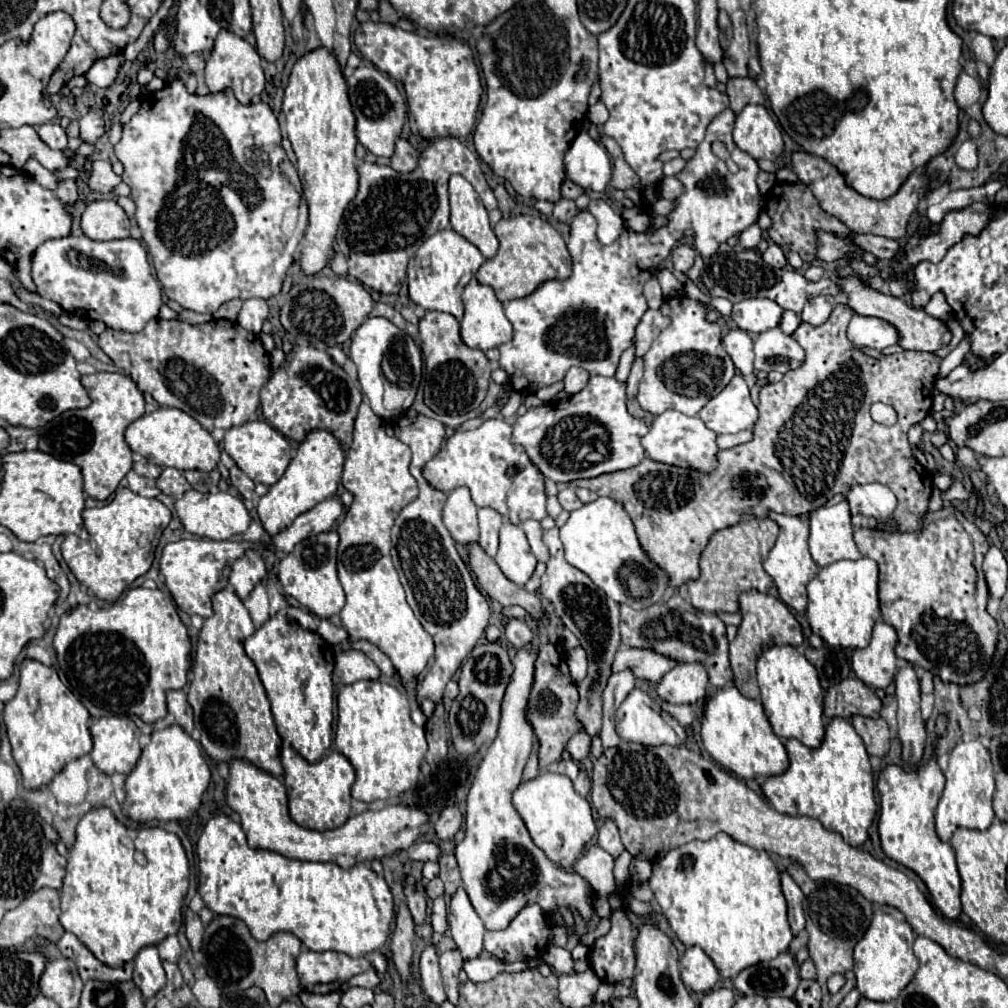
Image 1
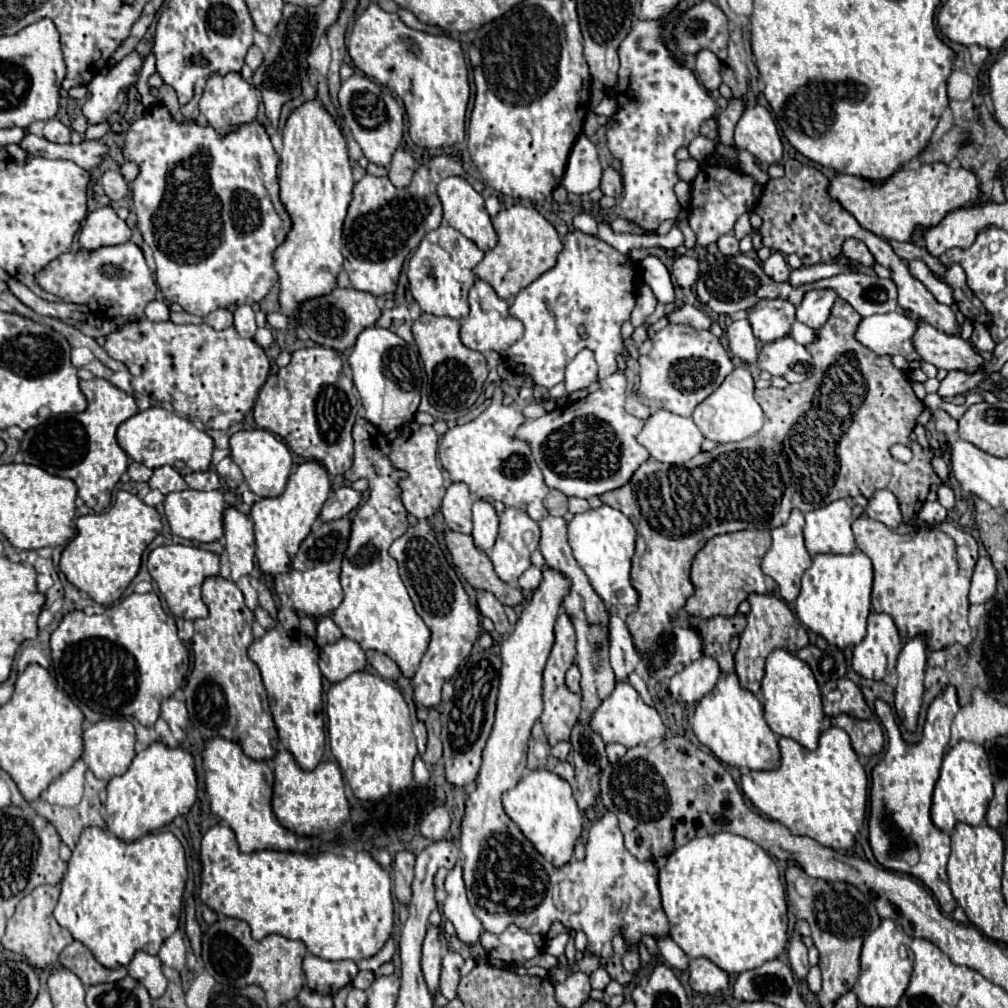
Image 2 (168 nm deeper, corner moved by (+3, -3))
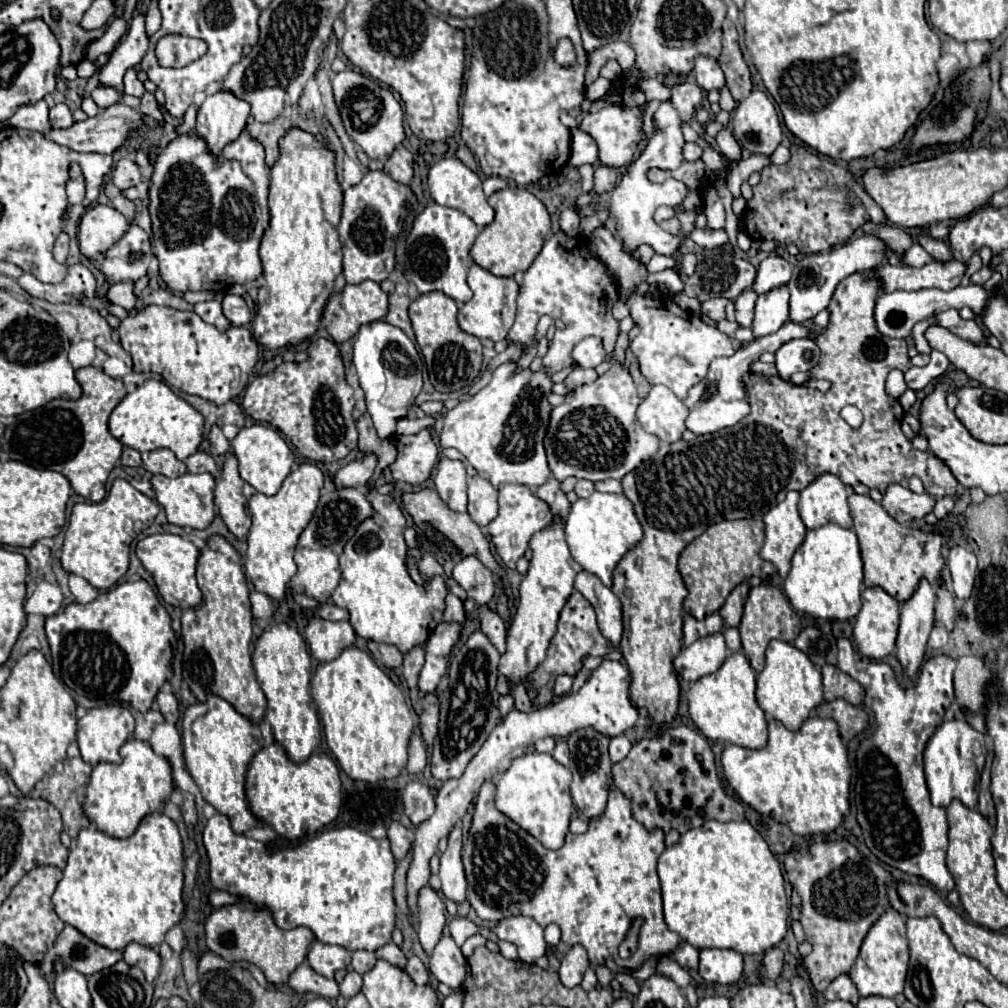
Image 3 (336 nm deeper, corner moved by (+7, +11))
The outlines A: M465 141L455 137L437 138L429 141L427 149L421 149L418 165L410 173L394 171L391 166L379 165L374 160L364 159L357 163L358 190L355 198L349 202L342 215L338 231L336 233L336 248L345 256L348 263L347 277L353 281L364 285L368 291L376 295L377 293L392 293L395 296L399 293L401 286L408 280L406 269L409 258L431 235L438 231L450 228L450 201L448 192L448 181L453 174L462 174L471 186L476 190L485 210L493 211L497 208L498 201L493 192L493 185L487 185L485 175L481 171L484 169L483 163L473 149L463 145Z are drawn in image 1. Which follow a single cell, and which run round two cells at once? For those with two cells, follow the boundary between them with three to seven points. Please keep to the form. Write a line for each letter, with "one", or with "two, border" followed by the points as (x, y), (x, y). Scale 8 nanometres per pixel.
A: one

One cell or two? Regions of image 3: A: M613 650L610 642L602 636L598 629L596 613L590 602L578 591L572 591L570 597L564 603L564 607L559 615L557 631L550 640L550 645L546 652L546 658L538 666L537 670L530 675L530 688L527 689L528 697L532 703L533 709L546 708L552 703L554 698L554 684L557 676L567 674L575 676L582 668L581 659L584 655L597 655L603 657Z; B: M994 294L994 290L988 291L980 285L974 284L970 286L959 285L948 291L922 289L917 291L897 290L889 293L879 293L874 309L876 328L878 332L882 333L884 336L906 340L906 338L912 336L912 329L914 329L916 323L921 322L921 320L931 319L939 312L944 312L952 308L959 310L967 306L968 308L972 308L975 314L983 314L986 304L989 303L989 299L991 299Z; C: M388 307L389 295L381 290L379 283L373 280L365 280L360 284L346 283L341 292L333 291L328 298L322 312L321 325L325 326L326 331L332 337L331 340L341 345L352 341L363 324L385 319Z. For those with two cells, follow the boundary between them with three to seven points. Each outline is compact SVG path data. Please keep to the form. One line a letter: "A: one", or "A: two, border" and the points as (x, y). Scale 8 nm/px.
A: one
B: one
C: one

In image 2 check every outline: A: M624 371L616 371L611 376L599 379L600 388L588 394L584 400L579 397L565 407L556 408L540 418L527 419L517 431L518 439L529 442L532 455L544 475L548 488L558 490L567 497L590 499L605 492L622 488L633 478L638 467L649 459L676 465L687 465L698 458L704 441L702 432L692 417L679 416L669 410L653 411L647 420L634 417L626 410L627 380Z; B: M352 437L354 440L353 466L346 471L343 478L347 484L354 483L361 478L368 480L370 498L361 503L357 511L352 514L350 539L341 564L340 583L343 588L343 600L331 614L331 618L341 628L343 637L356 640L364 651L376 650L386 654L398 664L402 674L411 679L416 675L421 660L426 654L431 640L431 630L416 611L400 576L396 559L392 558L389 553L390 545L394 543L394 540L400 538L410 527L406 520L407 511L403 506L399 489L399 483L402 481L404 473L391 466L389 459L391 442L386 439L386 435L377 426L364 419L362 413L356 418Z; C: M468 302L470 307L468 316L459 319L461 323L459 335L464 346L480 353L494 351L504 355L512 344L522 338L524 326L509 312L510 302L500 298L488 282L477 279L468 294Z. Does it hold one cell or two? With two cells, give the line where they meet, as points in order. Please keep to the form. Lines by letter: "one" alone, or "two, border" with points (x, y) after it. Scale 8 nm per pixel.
A: two, border (645, 420), (637, 434), (636, 440), (649, 452), (651, 458)
B: one
C: one

